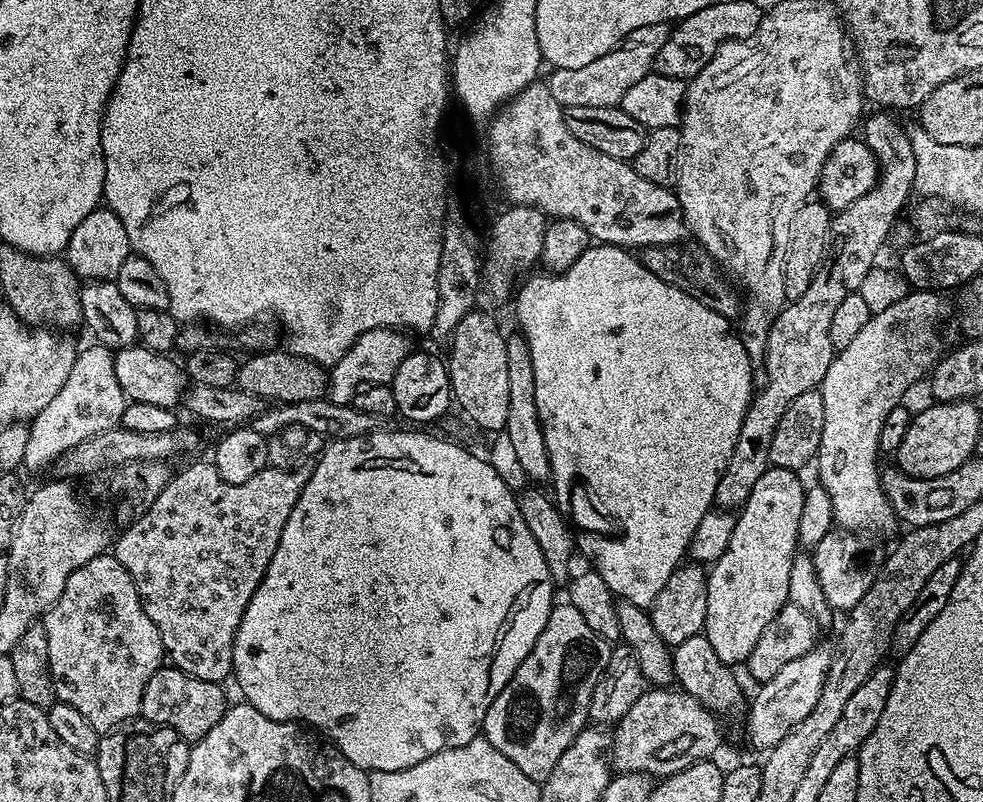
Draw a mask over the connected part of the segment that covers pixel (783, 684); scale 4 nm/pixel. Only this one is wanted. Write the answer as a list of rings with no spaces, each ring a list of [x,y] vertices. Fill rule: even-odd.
[[[824,642],[817,643],[802,658],[794,658],[794,662],[782,666],[774,678],[763,681],[748,712],[746,734],[749,742],[762,750],[772,749],[780,744],[786,734],[792,732],[794,726],[802,722],[806,715],[814,710],[819,695],[822,694],[822,682],[826,682],[826,674],[832,665],[834,648]]]

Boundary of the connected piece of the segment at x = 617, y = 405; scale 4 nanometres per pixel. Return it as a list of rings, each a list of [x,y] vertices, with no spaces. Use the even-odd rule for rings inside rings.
[[[596,242],[586,249],[578,262],[574,262],[574,266],[563,272],[544,275],[548,276],[529,275],[529,280],[525,279],[519,285],[514,301],[516,300],[516,320],[521,328],[519,331],[528,342],[530,362],[534,366],[534,402],[546,442],[546,454],[550,458],[550,484],[556,487],[556,507],[561,510],[569,507],[571,490],[579,482],[587,489],[592,500],[616,524],[620,523],[620,536],[613,540],[613,536],[608,534],[595,537],[596,553],[592,556],[591,567],[600,575],[602,582],[610,586],[613,596],[634,602],[634,606],[648,610],[651,609],[654,598],[658,598],[658,590],[666,586],[666,578],[670,578],[670,574],[674,574],[674,570],[688,556],[690,538],[694,538],[698,522],[702,522],[702,518],[713,511],[718,482],[722,482],[726,462],[730,462],[730,454],[734,454],[734,442],[738,442],[742,418],[746,418],[746,410],[754,395],[754,365],[746,354],[744,341],[740,339],[737,329],[728,325],[731,324],[729,317],[710,310],[710,306],[702,306],[702,302],[698,302],[698,298],[690,298],[690,294],[682,294],[678,286],[670,286],[670,282],[654,278],[654,274],[650,274],[650,270],[646,270],[646,266],[642,266],[627,248]]]

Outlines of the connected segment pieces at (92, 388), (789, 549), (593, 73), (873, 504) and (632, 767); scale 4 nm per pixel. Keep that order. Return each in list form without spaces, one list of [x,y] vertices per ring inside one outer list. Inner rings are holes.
[[[99,342],[77,353],[66,383],[50,405],[29,421],[26,458],[23,467],[38,472],[48,467],[68,449],[95,434],[105,433],[121,425],[128,399],[118,382],[113,351]]]
[[[771,466],[766,470],[766,474],[762,474],[762,478],[758,478],[758,483],[754,485],[754,490],[750,490],[750,498],[746,498],[744,507],[739,509],[736,516],[736,525],[734,526],[734,534],[730,534],[730,546],[726,546],[726,554],[722,554],[722,558],[718,558],[718,562],[711,565],[708,572],[708,589],[706,590],[706,622],[702,635],[708,639],[710,646],[714,646],[714,654],[718,654],[718,658],[722,658],[722,662],[729,666],[743,665],[748,659],[748,655],[754,650],[754,646],[758,646],[758,638],[762,638],[762,630],[766,630],[766,626],[770,626],[770,622],[774,618],[774,614],[778,614],[778,610],[782,610],[784,604],[789,603],[787,591],[790,583],[791,564],[794,562],[798,553],[798,518],[802,515],[802,498],[804,497],[805,481],[800,481],[801,477],[797,473],[786,470],[785,468],[773,468]]]
[[[668,24],[642,26],[630,33],[627,40],[614,50],[602,54],[602,58],[594,58],[594,62],[589,62],[586,66],[578,66],[578,70],[552,68],[546,77],[550,94],[554,94],[560,107],[565,110],[582,106],[617,107],[622,94],[626,94],[626,90],[630,90],[634,82],[642,82],[642,78],[653,71],[658,50],[662,50],[662,46],[666,44],[669,31]]]
[[[912,290],[903,296],[900,301],[894,302],[892,306],[887,306],[886,310],[881,312],[873,312],[870,322],[866,322],[866,326],[860,333],[850,342],[850,346],[839,349],[833,355],[830,362],[830,370],[826,370],[826,378],[822,378],[820,383],[819,392],[822,394],[822,406],[826,406],[826,418],[822,422],[822,442],[820,448],[816,452],[816,458],[814,461],[814,468],[820,471],[818,476],[818,482],[826,490],[826,494],[832,496],[832,505],[834,506],[834,518],[836,524],[841,529],[854,532],[857,534],[873,534],[872,532],[884,532],[892,523],[897,523],[897,516],[892,510],[891,502],[888,501],[887,494],[883,490],[883,482],[881,480],[881,465],[876,465],[876,459],[882,456],[880,451],[880,435],[882,434],[882,426],[886,422],[886,414],[890,414],[890,410],[901,407],[904,395],[908,392],[908,387],[911,386],[915,380],[920,380],[929,375],[932,369],[936,366],[936,361],[940,359],[942,355],[942,349],[940,349],[940,319],[944,316],[944,304],[939,295],[934,292],[922,292],[919,290]]]
[[[672,686],[649,687],[611,729],[611,767],[617,773],[644,772],[653,778],[686,770],[700,760],[715,757],[720,748],[720,724],[716,720],[717,713],[683,690]]]

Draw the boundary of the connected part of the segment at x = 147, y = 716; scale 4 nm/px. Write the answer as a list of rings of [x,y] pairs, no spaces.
[[[162,666],[146,682],[146,690],[142,690],[142,706],[140,716],[152,724],[162,724],[173,728],[182,739],[189,742],[201,740],[222,718],[222,714],[230,707],[230,700],[224,697],[223,687],[214,682],[206,682],[186,674],[175,666]]]

